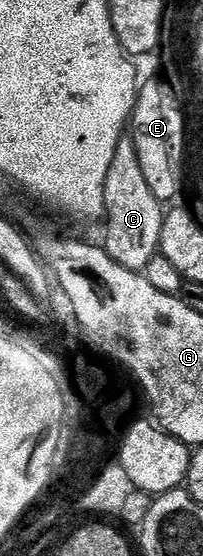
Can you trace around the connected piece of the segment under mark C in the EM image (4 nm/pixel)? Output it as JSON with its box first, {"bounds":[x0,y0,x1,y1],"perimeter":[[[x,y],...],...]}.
{"bounds":[105,134,165,273],"perimeter":[[[129,134],[117,142],[113,163],[109,174],[105,174],[105,221],[107,220],[107,241],[105,247],[109,258],[129,270],[146,273],[149,262],[160,255],[159,239],[165,215],[165,204],[149,190],[145,173],[141,171],[141,161],[137,158],[137,146]]]}

